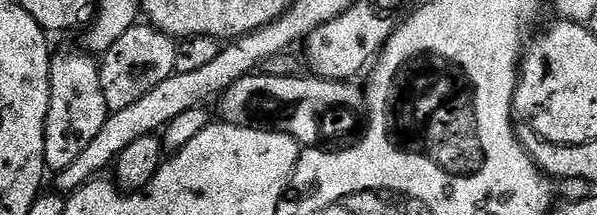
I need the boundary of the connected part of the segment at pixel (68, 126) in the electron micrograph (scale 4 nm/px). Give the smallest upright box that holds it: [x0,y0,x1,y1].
[44,51,110,173]

